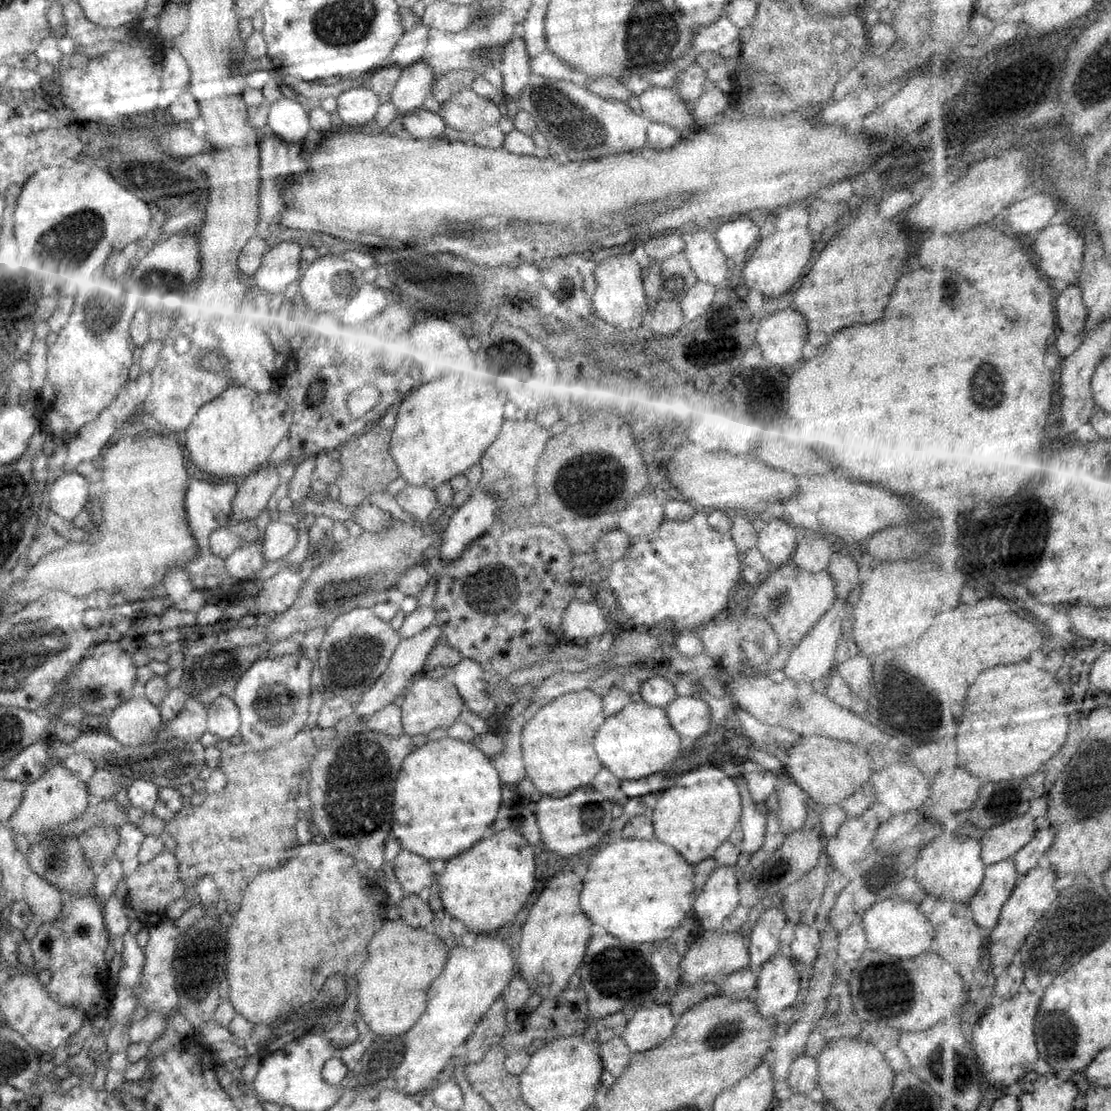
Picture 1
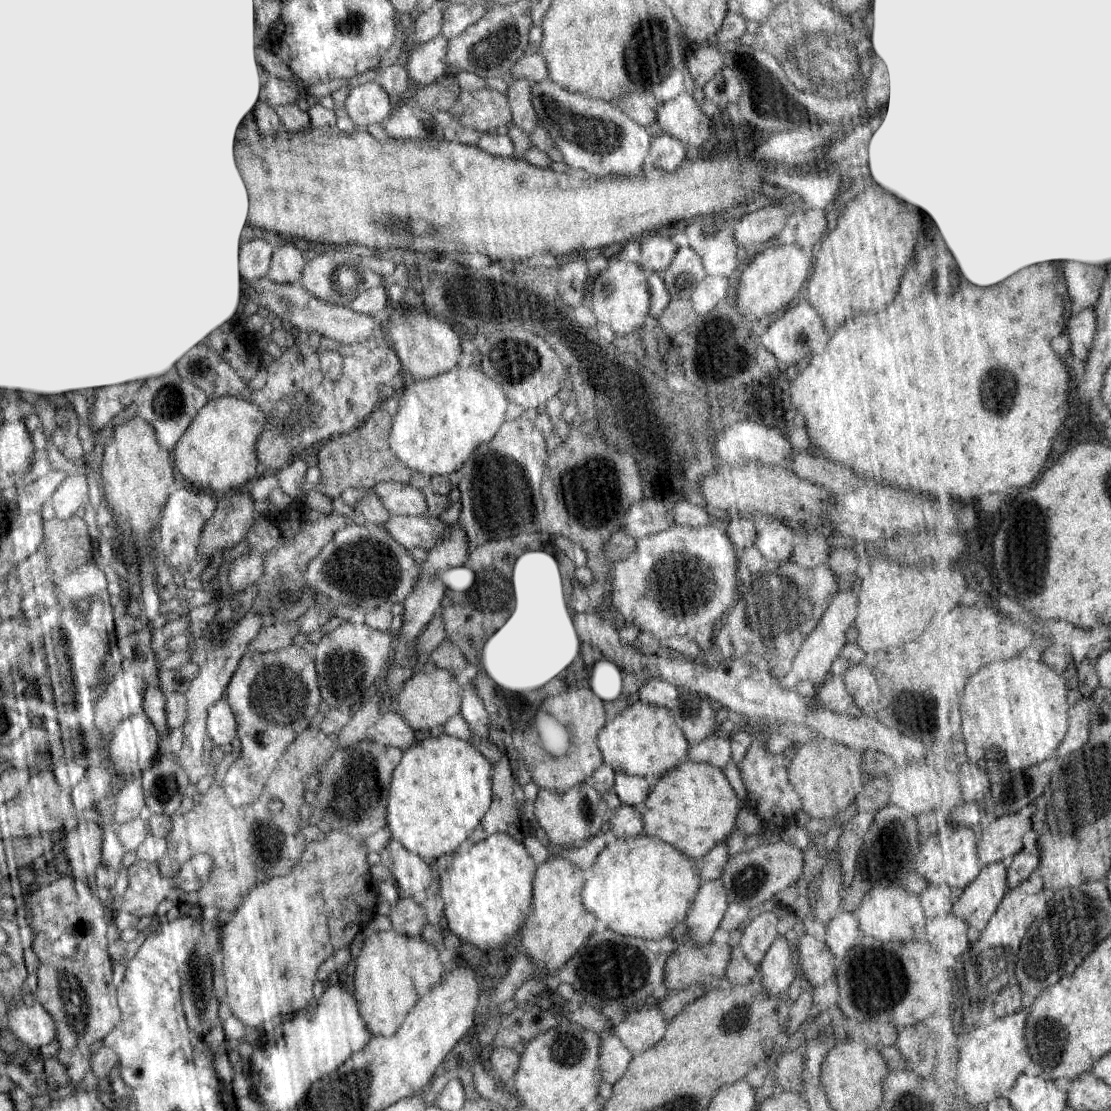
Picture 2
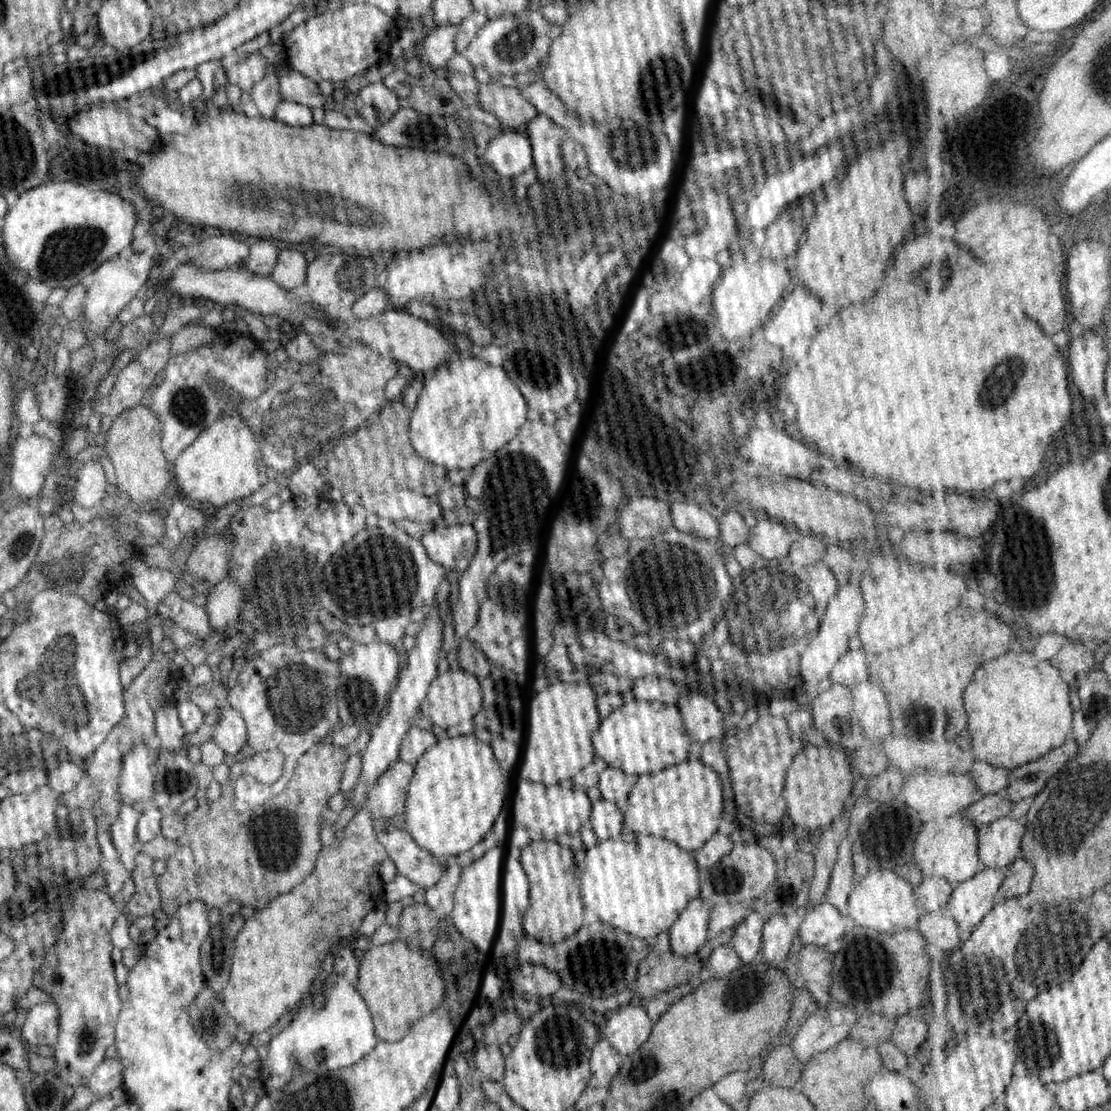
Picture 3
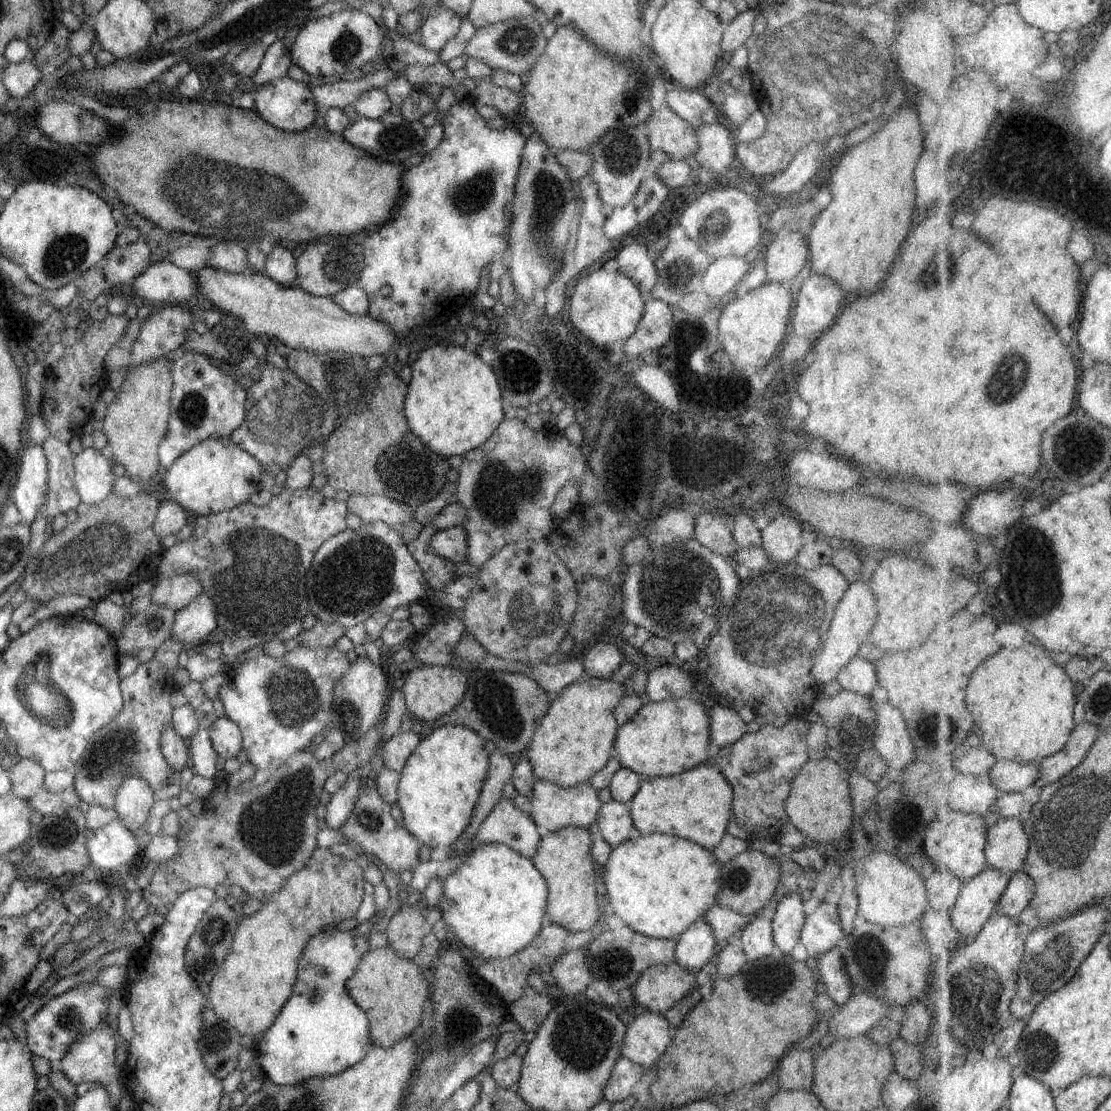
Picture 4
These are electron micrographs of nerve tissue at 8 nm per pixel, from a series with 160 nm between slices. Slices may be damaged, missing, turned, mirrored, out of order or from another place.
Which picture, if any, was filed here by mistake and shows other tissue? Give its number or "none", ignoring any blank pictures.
none

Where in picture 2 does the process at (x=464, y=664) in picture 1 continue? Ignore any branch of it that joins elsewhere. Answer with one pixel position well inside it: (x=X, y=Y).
(x=471, y=709)

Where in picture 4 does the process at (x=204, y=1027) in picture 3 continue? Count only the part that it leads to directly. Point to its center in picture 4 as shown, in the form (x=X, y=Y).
(x=219, y=1046)

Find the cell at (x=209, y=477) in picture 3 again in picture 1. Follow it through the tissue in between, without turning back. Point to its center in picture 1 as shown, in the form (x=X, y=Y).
(x=231, y=435)

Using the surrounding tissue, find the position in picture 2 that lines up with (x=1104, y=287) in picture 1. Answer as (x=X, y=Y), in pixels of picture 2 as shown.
(x=1109, y=288)

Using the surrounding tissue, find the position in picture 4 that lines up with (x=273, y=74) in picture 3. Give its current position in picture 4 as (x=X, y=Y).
(x=267, y=73)

